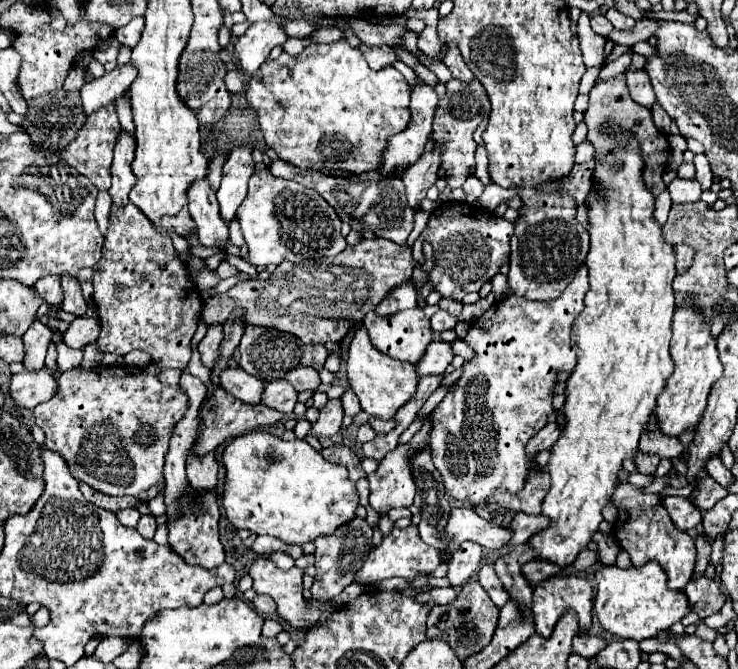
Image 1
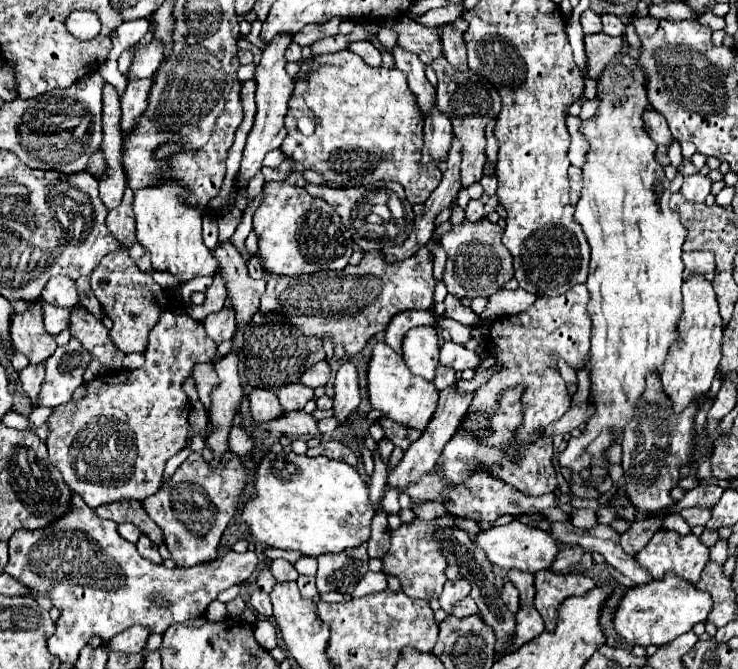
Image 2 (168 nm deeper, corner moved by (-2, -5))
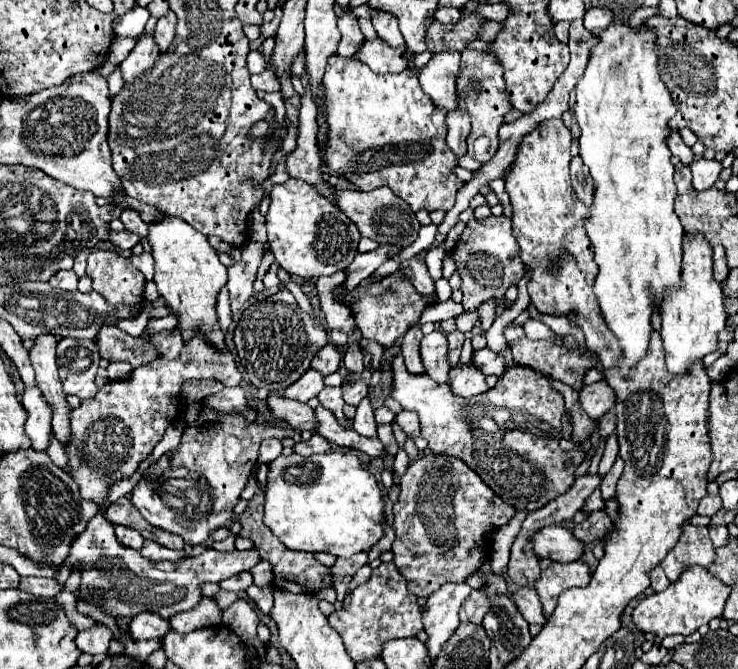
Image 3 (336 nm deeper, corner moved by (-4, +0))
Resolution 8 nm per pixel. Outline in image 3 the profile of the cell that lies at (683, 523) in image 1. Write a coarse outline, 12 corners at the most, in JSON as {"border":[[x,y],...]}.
{"border":[[706,495],[698,505],[698,515],[712,517],[720,511],[720,497]]}

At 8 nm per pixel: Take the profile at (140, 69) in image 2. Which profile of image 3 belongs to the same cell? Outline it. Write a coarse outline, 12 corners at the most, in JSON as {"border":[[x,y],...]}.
{"border":[[172,11],[160,17],[154,41],[162,53],[174,39],[176,15]]}

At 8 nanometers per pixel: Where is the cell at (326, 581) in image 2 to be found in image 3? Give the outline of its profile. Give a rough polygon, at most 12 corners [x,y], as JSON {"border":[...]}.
{"border":[[368,553],[336,559],[330,567],[332,589],[342,601],[354,573],[368,563]]}

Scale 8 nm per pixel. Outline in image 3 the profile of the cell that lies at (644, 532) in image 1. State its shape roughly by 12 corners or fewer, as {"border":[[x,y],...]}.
{"border":[[682,525],[660,567],[670,581],[692,565],[708,569],[714,547],[708,527]]}

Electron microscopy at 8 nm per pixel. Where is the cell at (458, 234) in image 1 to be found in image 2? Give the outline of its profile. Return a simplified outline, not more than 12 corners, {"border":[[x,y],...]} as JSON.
{"border":[[464,220],[442,238],[456,298],[492,296],[514,278],[504,230]]}

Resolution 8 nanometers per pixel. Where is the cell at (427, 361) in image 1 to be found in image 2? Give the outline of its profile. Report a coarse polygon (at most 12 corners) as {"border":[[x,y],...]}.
{"border":[[446,342],[440,348],[440,364],[456,372],[476,370],[482,362],[478,352],[462,344]]}

